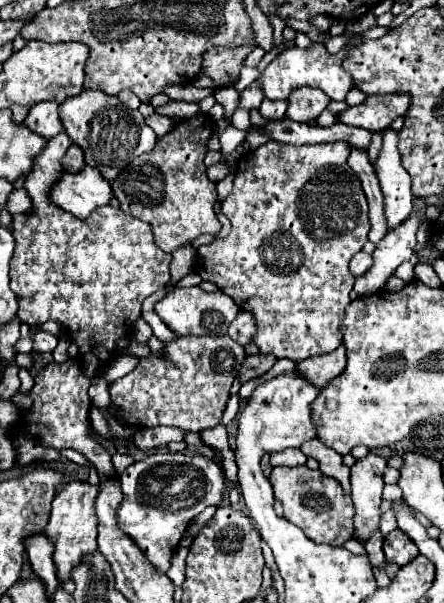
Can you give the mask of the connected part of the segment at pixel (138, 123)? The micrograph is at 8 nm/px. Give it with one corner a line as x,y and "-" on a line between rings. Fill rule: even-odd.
85,89
81,95
67,97
65,103
59,105
59,113
65,133
83,149
85,163
89,167
101,169
109,181
113,181
133,157
151,153
157,145
157,135
145,123
145,117
139,111
127,109
117,95
107,95
105,91

